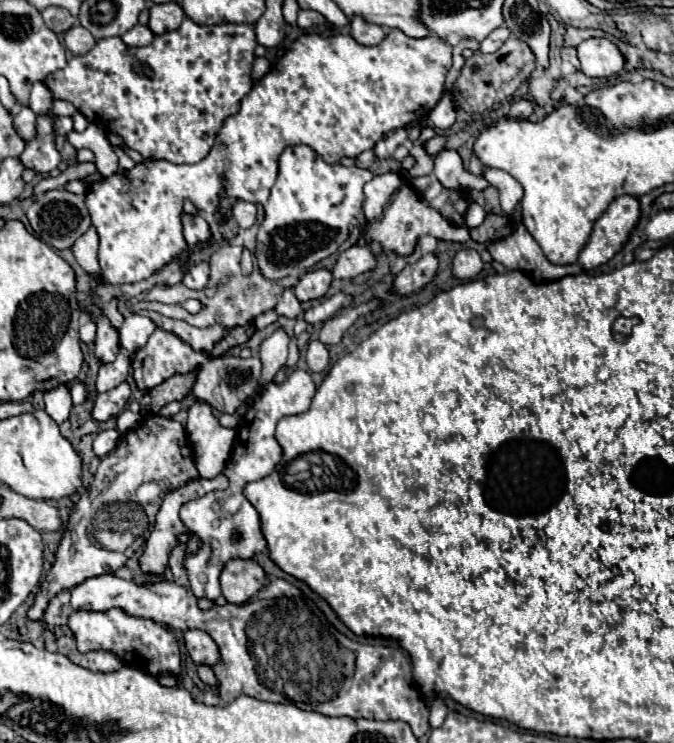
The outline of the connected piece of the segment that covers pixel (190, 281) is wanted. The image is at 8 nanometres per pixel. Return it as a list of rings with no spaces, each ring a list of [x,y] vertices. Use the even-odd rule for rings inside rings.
[[[205,261],[197,263],[191,267],[191,271],[183,277],[183,285],[187,285],[189,289],[203,289],[209,281],[209,265]]]

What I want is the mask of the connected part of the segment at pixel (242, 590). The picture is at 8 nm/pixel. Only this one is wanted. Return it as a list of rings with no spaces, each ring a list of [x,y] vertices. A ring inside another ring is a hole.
[[[233,559],[223,567],[221,591],[229,603],[245,603],[267,583],[267,575],[253,559]]]

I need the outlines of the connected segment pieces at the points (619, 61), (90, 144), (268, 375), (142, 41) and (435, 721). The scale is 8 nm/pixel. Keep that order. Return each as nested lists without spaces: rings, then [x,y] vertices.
[[[587,39],[579,43],[577,57],[587,77],[609,77],[623,69],[625,57],[609,39]]]
[[[89,125],[87,131],[79,133],[79,131],[69,131],[65,135],[65,139],[75,147],[75,149],[81,149],[81,147],[87,147],[87,149],[99,149],[99,151],[111,151],[111,143],[109,139],[105,137],[103,129],[97,127],[97,125]]]
[[[277,329],[271,337],[267,337],[263,343],[261,343],[261,349],[259,349],[259,359],[263,363],[263,369],[261,369],[261,379],[259,383],[271,383],[275,373],[279,371],[281,365],[285,365],[287,361],[287,345],[289,345],[289,337],[283,329]]]
[[[135,25],[133,29],[129,29],[123,37],[123,43],[127,47],[143,47],[143,45],[149,45],[153,41],[153,33],[149,27],[145,25]]]
[[[435,695],[433,701],[431,701],[431,707],[429,707],[429,725],[431,727],[441,727],[441,723],[445,721],[445,715],[447,715],[447,705],[443,701],[441,695]]]

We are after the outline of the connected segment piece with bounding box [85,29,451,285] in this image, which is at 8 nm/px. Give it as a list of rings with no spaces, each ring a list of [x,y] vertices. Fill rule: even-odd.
[[[393,29],[379,45],[373,47],[365,47],[359,45],[351,35],[333,35],[333,37],[319,37],[319,35],[301,35],[273,65],[273,69],[251,89],[251,93],[247,93],[241,103],[239,103],[239,113],[229,115],[225,119],[225,123],[221,125],[221,131],[215,137],[215,145],[211,147],[209,155],[201,161],[201,163],[193,163],[193,165],[175,165],[169,161],[157,161],[157,159],[143,159],[141,163],[137,163],[133,169],[123,171],[123,173],[113,173],[111,177],[105,177],[101,181],[95,181],[87,187],[87,195],[85,195],[85,207],[93,221],[93,227],[99,233],[99,267],[101,273],[97,277],[97,281],[101,285],[123,285],[123,283],[135,283],[141,279],[151,277],[153,273],[161,271],[167,263],[171,263],[175,257],[179,257],[183,253],[183,249],[187,247],[187,243],[183,241],[183,227],[181,227],[181,211],[183,211],[183,201],[189,199],[199,211],[207,211],[207,213],[215,213],[215,209],[219,207],[219,201],[225,197],[231,199],[243,199],[243,201],[251,201],[251,203],[261,203],[265,205],[269,199],[269,191],[275,183],[275,169],[277,169],[277,159],[281,155],[281,151],[289,145],[309,145],[313,151],[317,151],[317,155],[321,155],[321,159],[329,165],[335,165],[341,161],[341,157],[357,157],[359,153],[373,149],[373,145],[381,139],[381,135],[385,135],[391,129],[399,129],[399,127],[407,127],[409,123],[419,121],[423,115],[427,115],[437,101],[443,95],[443,83],[447,77],[447,71],[451,69],[451,45],[443,39],[439,39],[437,35],[427,35],[425,39],[413,39],[407,37],[403,31]]]

